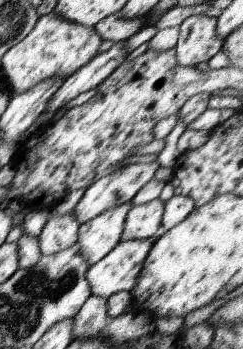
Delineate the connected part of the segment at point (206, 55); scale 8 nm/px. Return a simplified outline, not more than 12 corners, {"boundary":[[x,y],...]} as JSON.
{"boundary":[[191,16],[179,25],[176,60],[209,62],[224,45],[219,21]]}

